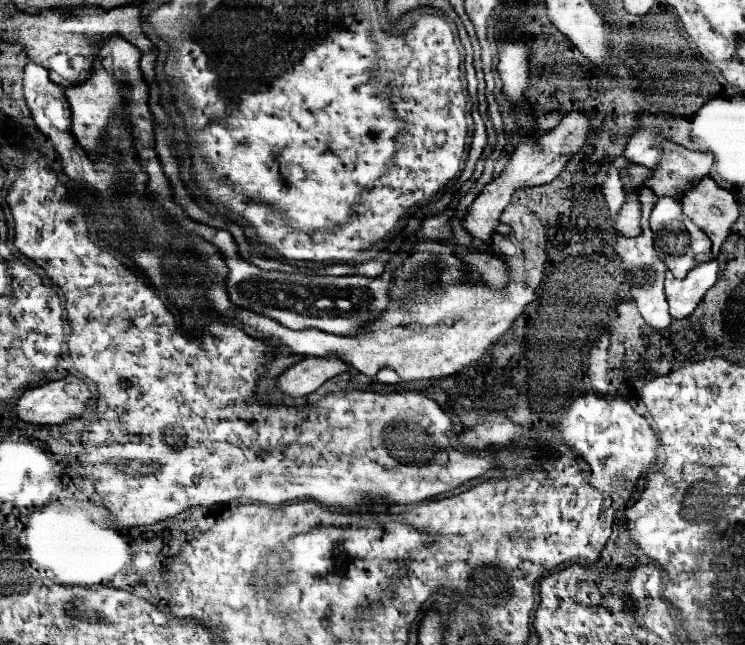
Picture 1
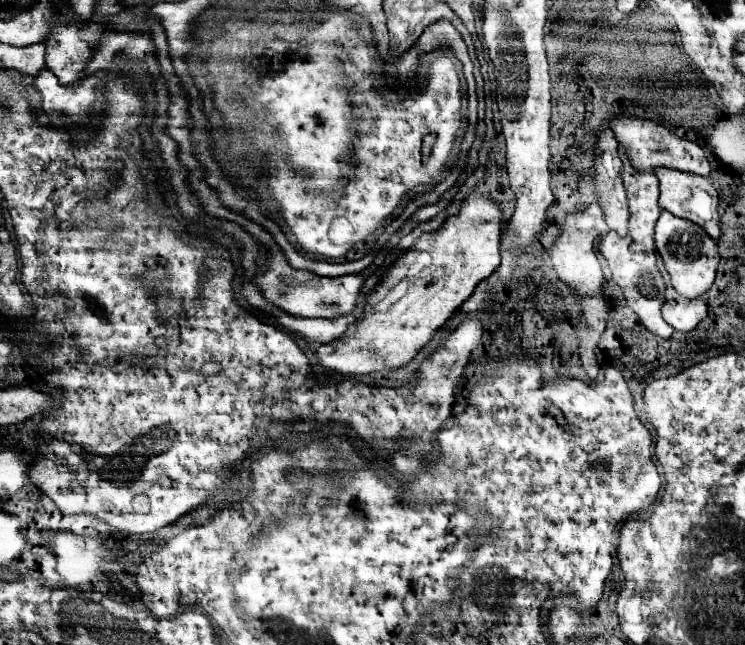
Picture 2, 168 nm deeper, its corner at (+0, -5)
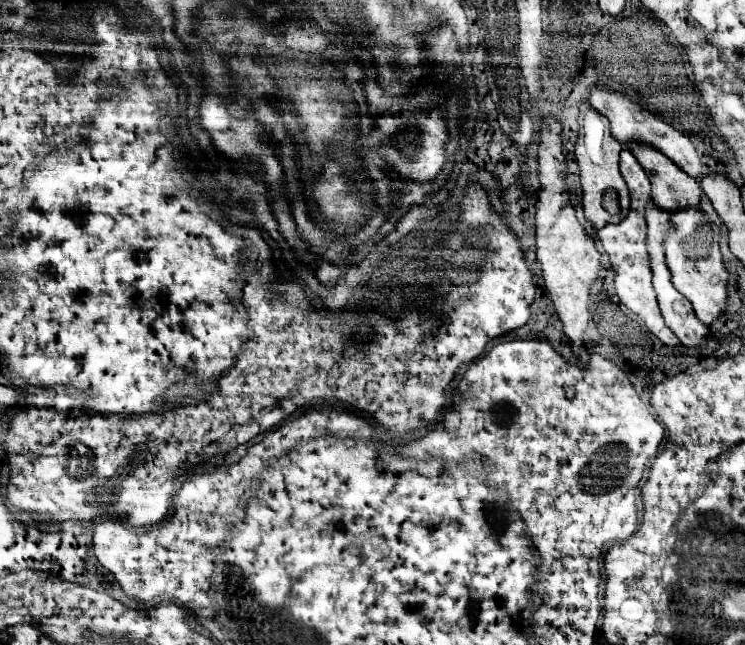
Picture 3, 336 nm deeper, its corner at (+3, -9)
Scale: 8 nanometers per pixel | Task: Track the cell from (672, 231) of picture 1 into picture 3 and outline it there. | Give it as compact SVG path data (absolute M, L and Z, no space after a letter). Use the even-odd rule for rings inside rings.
M681 209L673 217L675 233L665 241L667 265L673 275L673 285L679 293L683 293L691 303L701 323L715 323L727 307L727 281L729 271L723 265L723 255L719 251L719 227L709 221L705 211L701 209Z

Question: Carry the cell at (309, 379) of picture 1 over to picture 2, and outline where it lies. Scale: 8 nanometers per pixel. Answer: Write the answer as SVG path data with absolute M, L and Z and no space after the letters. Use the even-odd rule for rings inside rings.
M470 195L464 199L460 211L446 219L446 223L436 233L424 233L382 277L380 285L368 299L364 307L364 317L358 319L356 329L348 329L340 341L334 345L320 345L316 355L320 365L344 373L344 375L370 375L378 371L392 371L406 365L434 335L436 331L454 315L454 311L472 295L480 279L486 279L500 265L498 237L500 237L500 217L502 211L498 203L490 197Z

